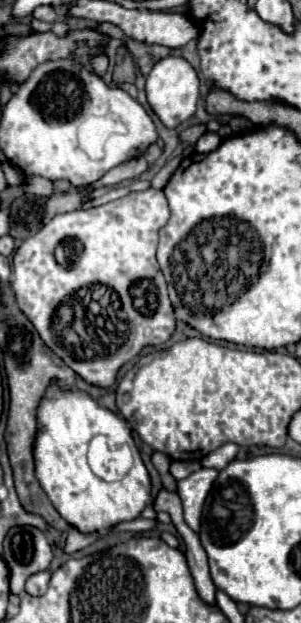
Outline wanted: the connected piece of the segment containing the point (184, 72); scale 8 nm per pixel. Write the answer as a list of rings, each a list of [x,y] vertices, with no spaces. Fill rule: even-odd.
[[[167,56],[161,62],[157,62],[157,66],[153,66],[151,74],[147,76],[147,100],[153,108],[153,112],[159,116],[159,120],[167,126],[167,128],[179,128],[183,122],[187,122],[193,114],[195,114],[195,106],[199,100],[199,76],[197,72],[191,68],[191,64],[181,58],[181,56]]]

